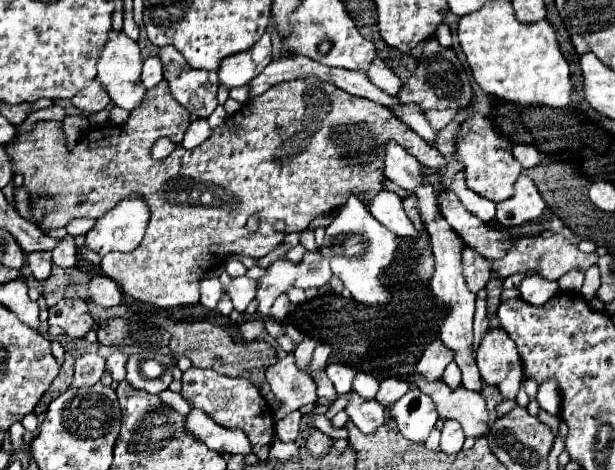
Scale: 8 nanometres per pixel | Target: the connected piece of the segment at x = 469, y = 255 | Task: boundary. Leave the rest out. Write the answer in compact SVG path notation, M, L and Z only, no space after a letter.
M464 246L462 262L464 262L466 284L476 294L478 290L482 290L488 284L488 280L492 276L492 264L490 264L490 260L486 260L480 252L476 252L470 246Z

